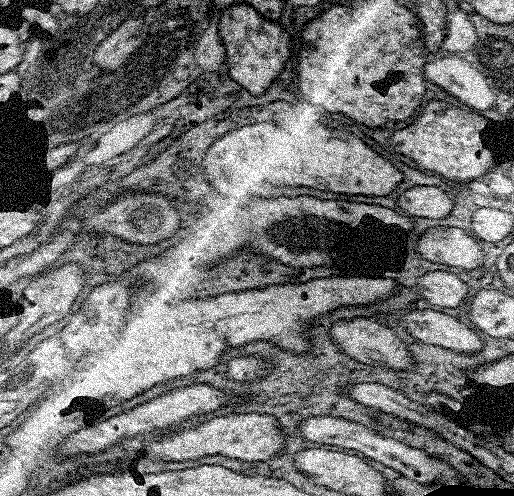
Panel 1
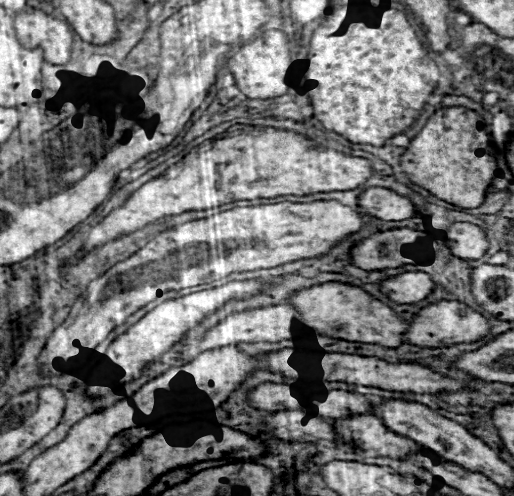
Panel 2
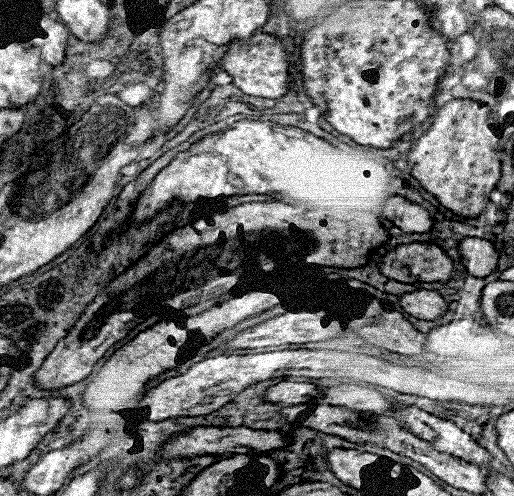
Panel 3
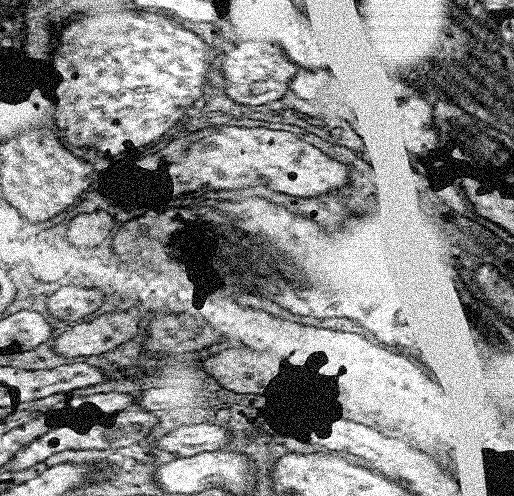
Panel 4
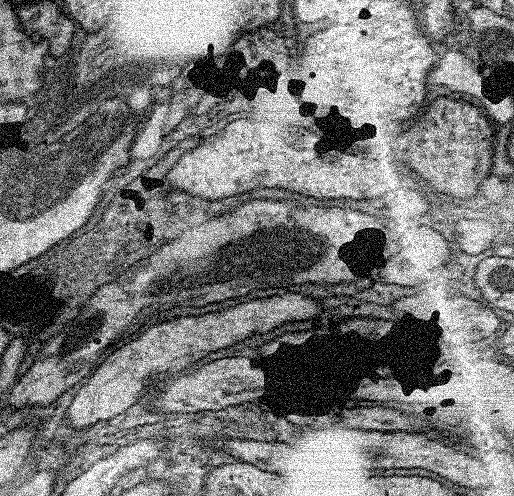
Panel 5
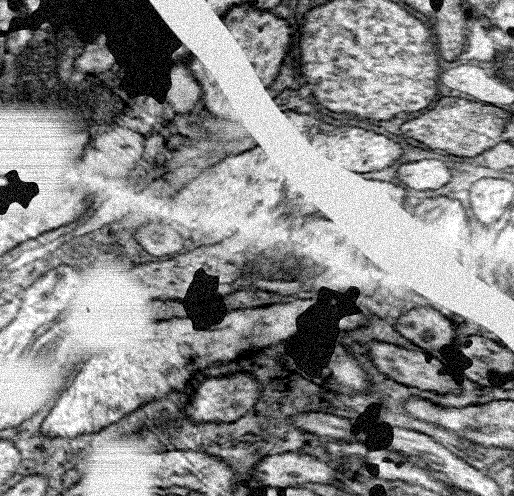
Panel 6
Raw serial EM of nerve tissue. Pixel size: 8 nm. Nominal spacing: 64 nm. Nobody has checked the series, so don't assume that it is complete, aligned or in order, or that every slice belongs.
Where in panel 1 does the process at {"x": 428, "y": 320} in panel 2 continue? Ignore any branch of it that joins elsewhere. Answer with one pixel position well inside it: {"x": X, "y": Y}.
{"x": 495, "y": 314}

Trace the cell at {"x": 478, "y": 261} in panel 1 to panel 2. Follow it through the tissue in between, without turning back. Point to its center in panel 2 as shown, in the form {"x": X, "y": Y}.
{"x": 387, "y": 249}

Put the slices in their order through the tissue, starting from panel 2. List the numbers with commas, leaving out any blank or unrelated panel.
2, 3, 5, 4, 6, 1

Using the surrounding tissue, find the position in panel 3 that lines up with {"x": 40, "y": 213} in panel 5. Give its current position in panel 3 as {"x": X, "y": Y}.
{"x": 52, "y": 211}

